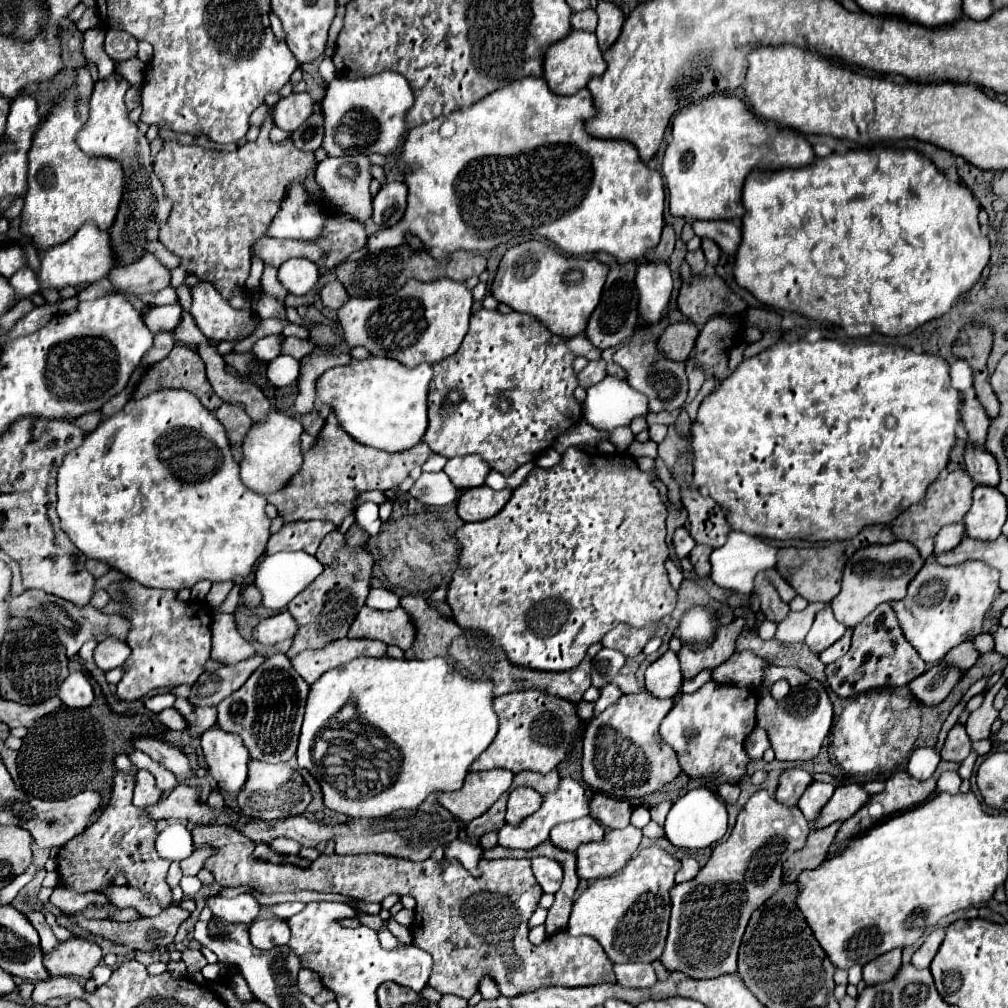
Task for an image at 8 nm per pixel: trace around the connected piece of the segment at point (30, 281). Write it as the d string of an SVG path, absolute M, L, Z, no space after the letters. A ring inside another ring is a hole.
M19 268L17 274L13 274L9 278L9 282L11 282L13 292L15 292L15 302L19 302L21 298L33 296L37 292L37 288L39 288L35 272L31 268Z

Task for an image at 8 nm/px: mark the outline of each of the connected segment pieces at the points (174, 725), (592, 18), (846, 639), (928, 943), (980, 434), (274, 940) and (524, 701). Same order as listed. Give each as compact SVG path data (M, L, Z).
M171 708L171 710L167 710L167 712L161 712L161 714L159 714L159 722L165 724L169 730L187 730L187 728L189 728L187 720L185 720L185 718L179 714L179 710L175 710L175 708Z
M587 8L587 10L575 12L573 18L571 18L571 26L573 26L573 30L595 32L595 28L597 28L597 14L595 14L595 10Z
M847 630L847 634L845 634L841 640L837 640L837 644L829 646L827 650L823 650L823 652L819 654L819 660L821 660L823 664L835 662L837 658L841 658L841 656L849 650L849 644L851 644L851 630Z
M935 928L935 930L927 936L927 940L921 944L921 948L915 950L915 954L913 954L913 958L911 958L911 964L913 964L915 968L929 968L935 952L937 952L937 948L939 948L939 942L941 942L943 934L945 934L943 928Z
M973 388L963 392L963 408L961 408L961 418L963 418L963 426L969 434L969 444L973 444L975 448L985 448L987 442L987 430L989 430L989 416L985 414L985 410L979 406Z
M255 920L249 928L251 942L259 950L269 950L273 946L283 946L289 942L291 932L285 920Z
M539 690L505 694L493 702L493 710L499 716L497 740L493 740L493 744L473 762L471 772L509 768L515 774L523 770L547 774L565 758L579 728L575 704L555 696L547 696Z

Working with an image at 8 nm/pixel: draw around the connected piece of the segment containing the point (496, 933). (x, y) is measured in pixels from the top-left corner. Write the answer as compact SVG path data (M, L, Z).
M215 824L215 826L197 826L197 828L193 828L193 832L191 832L191 836L193 836L193 844L195 846L201 846L201 844L211 844L211 846L215 846L217 848L217 854L215 856L211 856L209 860L207 860L207 864L205 864L205 868L209 868L211 872L213 872L213 876L215 876L215 880L221 884L221 886L249 886L249 888L253 888L255 892L259 892L259 894L265 894L265 896L271 896L271 894L279 894L279 892L297 892L297 890L317 890L317 892L337 892L337 894L343 894L343 896L351 896L351 898L357 898L357 900L363 900L363 902L381 902L385 896L389 896L389 894L397 894L397 896L413 896L415 898L415 902L417 902L417 906L415 906L415 922L411 924L411 934L413 934L413 944L415 946L419 946L419 948L423 948L425 952L429 952L431 956L433 956L433 970L431 970L431 976L429 976L429 982L427 982L427 986L431 986L431 988L435 988L437 992L441 992L441 994L455 994L455 996L461 996L461 998L465 998L465 1000L469 1000L475 992L477 992L477 988L479 988L479 982L481 982L481 978L485 976L485 974L491 974L491 978L495 980L495 984L499 986L499 990L501 990L501 994L503 996L519 996L519 994L527 994L527 992L533 992L533 990L539 990L539 988L543 988L543 986L565 986L565 988L575 988L575 986L593 986L593 984L601 984L601 982L617 982L615 980L615 974L613 974L613 962L607 958L607 954L603 952L603 948L601 948L601 944L595 940L595 938L591 938L591 936L569 936L569 932L567 930L561 930L561 932L557 932L557 934L553 934L553 936L549 936L543 944L539 944L539 946L533 946L531 942L529 942L529 938L527 938L527 934L529 934L529 918L531 918L531 914L536 910L539 898L541 898L541 886L537 884L537 880L535 880L535 876L533 876L533 872L531 872L531 860L513 860L513 858L501 858L501 860L481 860L479 862L479 870L481 870L481 876L471 876L457 860L433 860L433 858L429 858L429 860L423 860L423 862L411 862L411 860L403 860L403 858L397 858L397 856L385 856L385 854L355 854L355 856L339 856L339 854L321 854L311 866L309 866L309 870L301 870L301 868L297 868L297 866L291 866L291 864L269 864L269 862L261 862L261 860L255 860L253 856L251 856L251 852L253 852L253 842L249 840L249 838L245 838L243 834L239 834L237 830L233 830L233 828L229 828L229 826L221 826L221 824Z

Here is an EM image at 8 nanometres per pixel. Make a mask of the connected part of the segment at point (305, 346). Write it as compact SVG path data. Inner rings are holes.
M287 338L283 342L283 346L281 346L281 354L289 354L295 360L301 360L311 350L313 350L313 344L309 340L301 340L301 338Z

